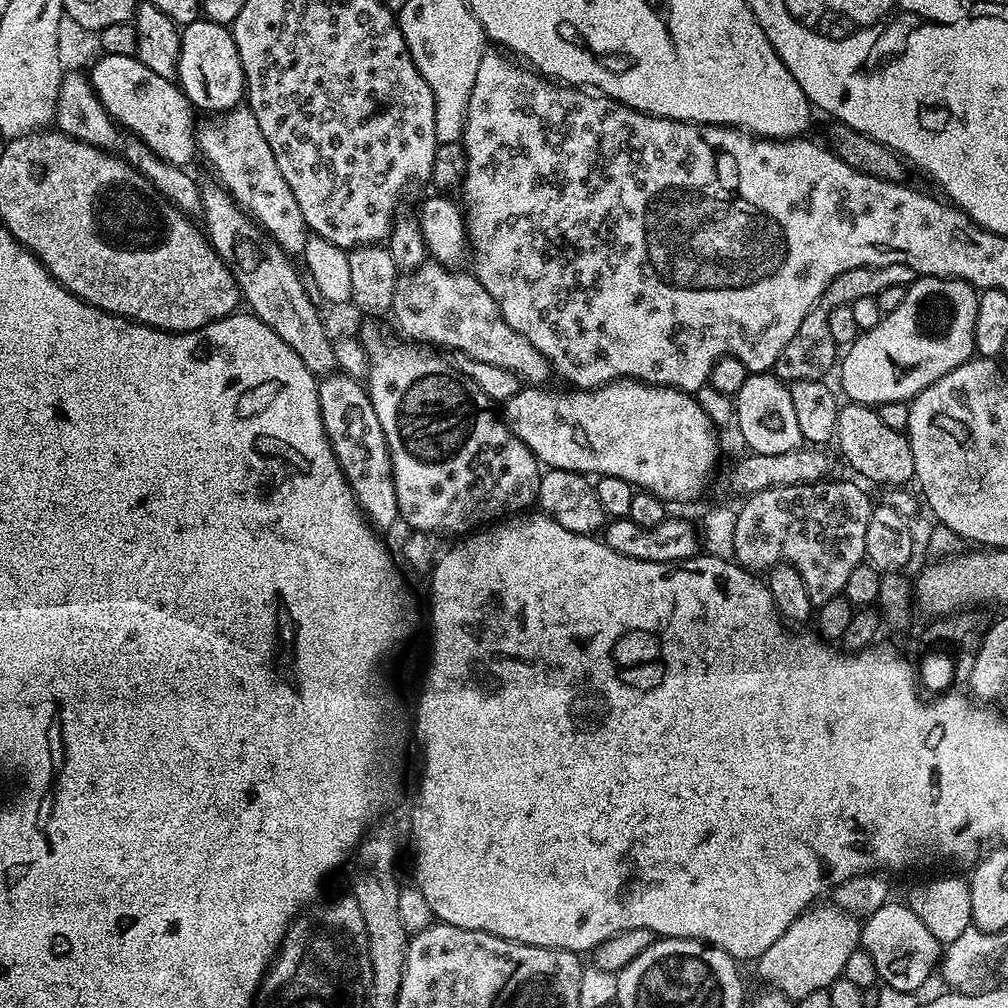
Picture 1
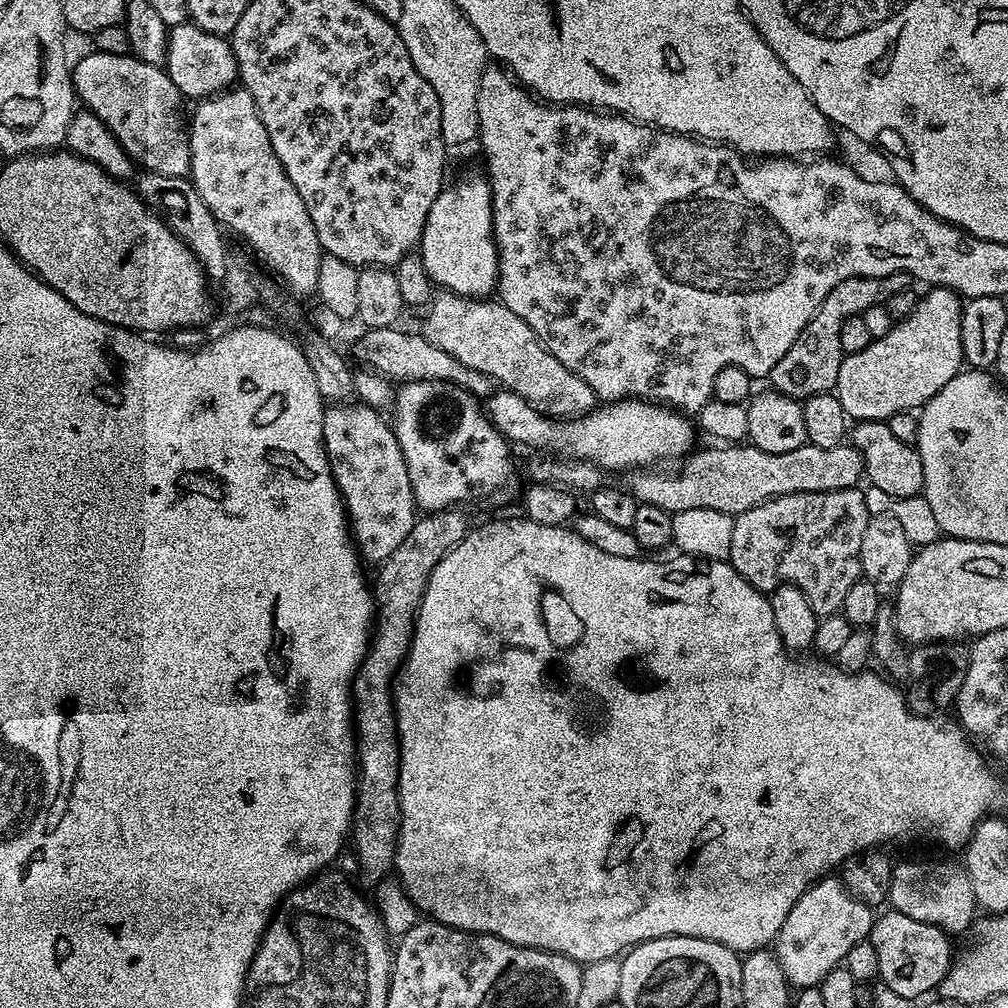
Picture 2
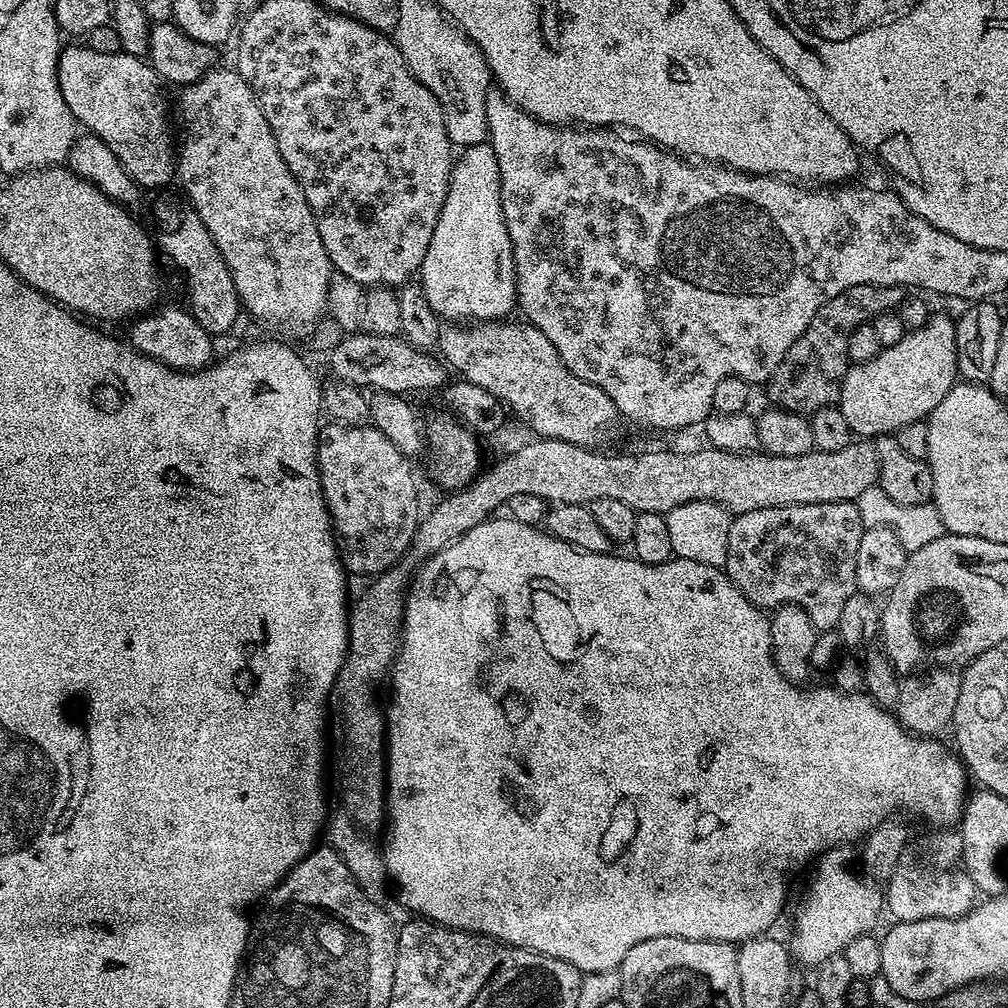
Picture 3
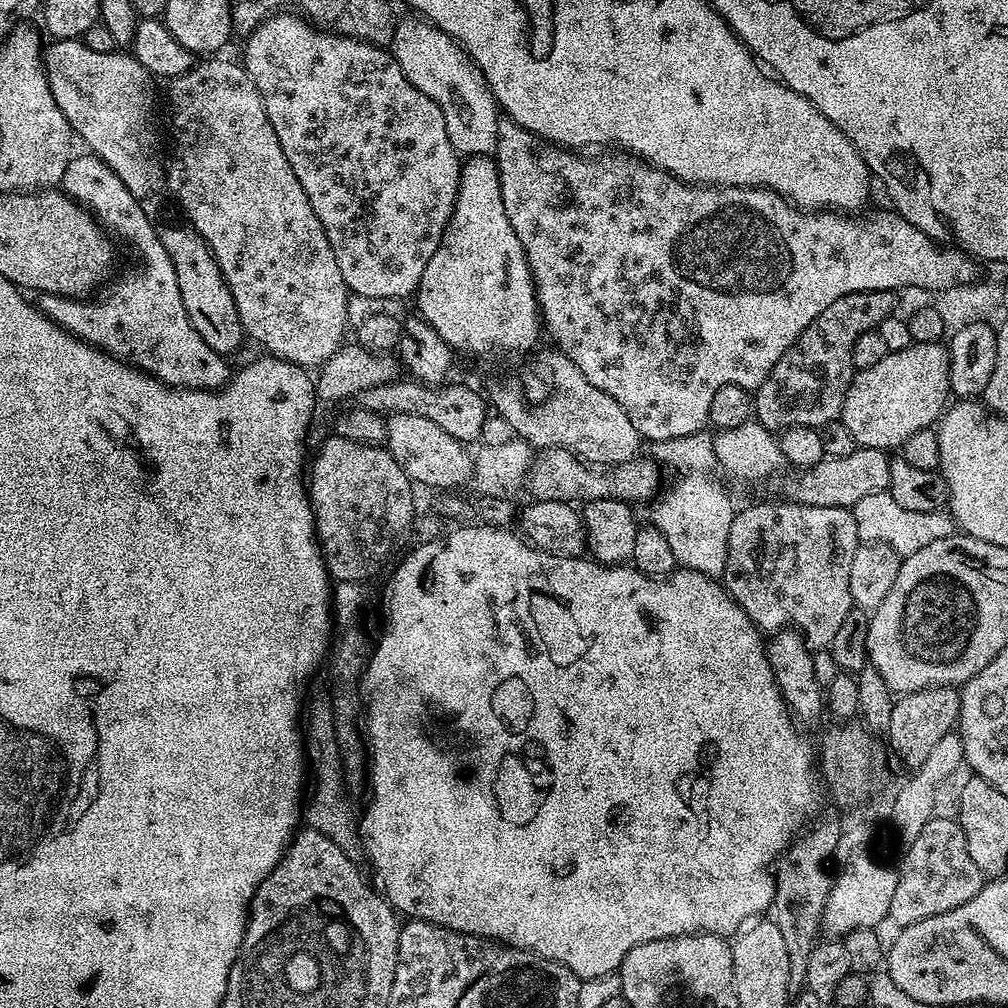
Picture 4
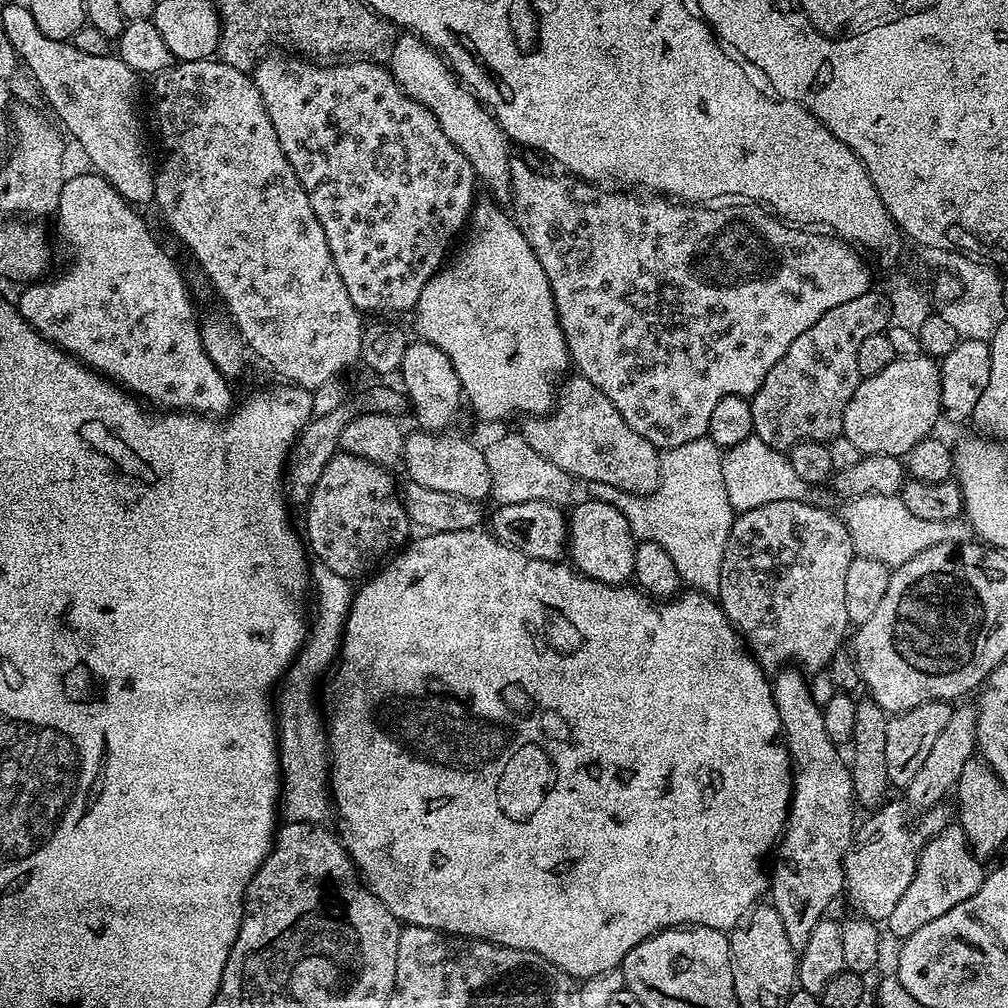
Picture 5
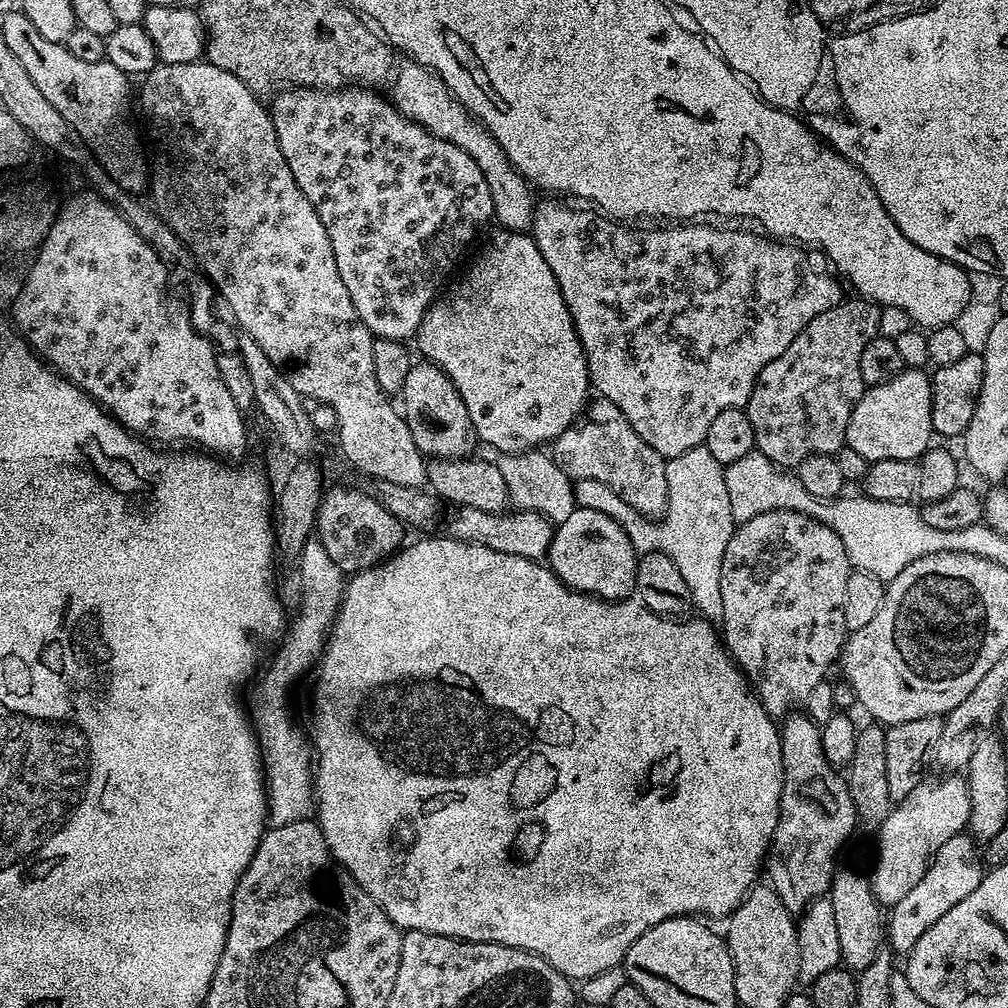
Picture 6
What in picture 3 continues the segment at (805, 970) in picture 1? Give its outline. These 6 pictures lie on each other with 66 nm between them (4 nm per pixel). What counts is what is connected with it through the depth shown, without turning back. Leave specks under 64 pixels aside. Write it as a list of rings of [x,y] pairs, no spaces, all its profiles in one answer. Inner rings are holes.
[[[823,860],[815,865],[816,877],[812,880],[812,889],[796,916],[796,929],[790,939],[790,952],[797,965],[818,966],[832,956],[841,955],[854,938],[873,931],[872,927],[880,920],[880,911],[883,913],[886,908],[885,893],[881,889],[879,892],[875,883],[869,882],[863,875],[855,876],[848,872],[847,866],[840,860]]]

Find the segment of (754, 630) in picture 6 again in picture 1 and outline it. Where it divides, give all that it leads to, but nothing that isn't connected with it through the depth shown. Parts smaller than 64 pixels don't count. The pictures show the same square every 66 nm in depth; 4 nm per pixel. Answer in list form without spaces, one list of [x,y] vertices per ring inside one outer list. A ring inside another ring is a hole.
[[[825,479],[823,482],[814,484],[787,484],[786,486],[774,486],[767,488],[761,492],[756,492],[753,496],[747,497],[743,501],[744,505],[739,505],[736,514],[736,525],[734,526],[734,560],[742,568],[747,568],[757,574],[763,573],[765,570],[774,567],[775,564],[789,564],[794,566],[794,570],[798,570],[798,574],[802,574],[802,582],[806,582],[806,594],[810,594],[813,605],[819,606],[830,602],[834,597],[841,595],[846,586],[846,582],[850,579],[850,574],[854,568],[858,567],[865,559],[864,551],[866,550],[866,525],[870,523],[870,514],[874,507],[874,500],[871,500],[858,485],[857,481],[852,480],[832,480]]]

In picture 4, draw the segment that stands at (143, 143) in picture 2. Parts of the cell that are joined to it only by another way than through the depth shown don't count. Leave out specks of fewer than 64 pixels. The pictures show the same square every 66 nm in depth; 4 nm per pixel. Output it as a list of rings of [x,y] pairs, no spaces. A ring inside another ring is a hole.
[[[53,39],[52,45],[44,48],[44,69],[50,82],[50,90],[54,94],[54,102],[58,102],[58,110],[66,114],[66,122],[70,122],[73,133],[85,144],[87,151],[96,156],[118,178],[122,178],[126,190],[134,194],[141,202],[148,202],[151,196],[156,196],[166,188],[166,164],[160,160],[160,140],[156,137],[156,128],[152,125],[152,115],[156,112],[156,88],[152,73],[146,71],[136,61],[135,56],[124,50],[110,54],[97,54],[86,46],[83,39],[58,40]]]

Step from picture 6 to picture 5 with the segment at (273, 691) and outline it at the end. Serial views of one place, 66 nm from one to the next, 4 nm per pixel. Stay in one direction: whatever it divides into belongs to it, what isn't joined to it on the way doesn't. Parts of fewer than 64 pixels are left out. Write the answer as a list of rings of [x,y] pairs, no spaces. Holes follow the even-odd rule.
[[[317,563],[315,567],[311,569],[310,572],[310,584],[314,589],[314,600],[316,596],[316,617],[311,617],[310,620],[310,631],[304,637],[304,645],[300,647],[299,652],[296,654],[296,659],[292,661],[288,666],[288,671],[284,673],[282,679],[278,684],[278,695],[274,700],[274,715],[276,717],[276,735],[278,737],[278,747],[280,750],[280,779],[282,781],[282,791],[280,794],[280,802],[278,805],[279,811],[282,813],[283,819],[289,824],[294,822],[306,822],[307,824],[323,824],[327,825],[329,823],[328,819],[333,819],[334,816],[334,805],[332,803],[332,790],[330,787],[330,749],[328,746],[328,729],[326,727],[325,717],[320,717],[320,712],[316,709],[316,700],[312,697],[312,691],[316,688],[316,683],[320,680],[320,675],[324,671],[327,673],[329,669],[337,663],[339,654],[340,654],[340,642],[344,634],[344,623],[348,617],[348,611],[352,605],[352,598],[354,595],[353,585],[350,583],[350,580],[346,577],[342,577],[339,574],[334,574],[333,570],[328,570],[326,566],[322,563]]]

